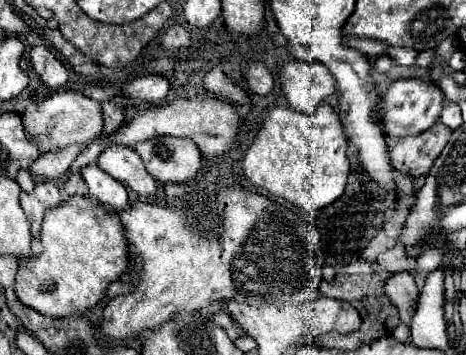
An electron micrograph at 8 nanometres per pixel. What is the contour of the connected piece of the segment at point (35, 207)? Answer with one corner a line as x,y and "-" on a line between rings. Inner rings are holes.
36,182
32,192
20,194
20,204
30,220
30,228
32,228
34,238
38,238
44,212
60,202
62,202
62,194
54,182

